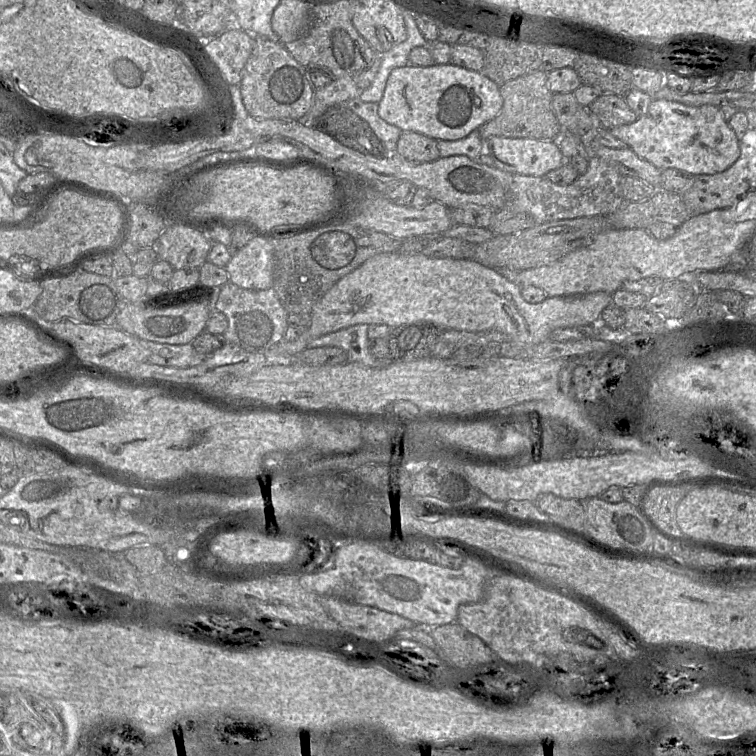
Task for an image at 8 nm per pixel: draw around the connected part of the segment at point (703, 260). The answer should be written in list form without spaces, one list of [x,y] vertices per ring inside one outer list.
[[[715,209],[699,215],[691,215],[677,229],[676,233],[665,240],[657,240],[646,229],[609,228],[600,233],[589,245],[574,250],[560,260],[549,265],[518,271],[516,283],[520,287],[535,286],[543,290],[548,297],[574,296],[604,291],[609,294],[620,289],[625,281],[640,280],[647,277],[659,277],[663,280],[684,278],[703,271],[718,271],[731,264],[744,237],[754,226],[754,220],[729,223],[722,218],[722,209]]]

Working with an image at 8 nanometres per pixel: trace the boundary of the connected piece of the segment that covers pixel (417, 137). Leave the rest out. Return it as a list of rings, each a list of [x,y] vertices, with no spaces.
[[[413,131],[401,132],[395,153],[414,162],[431,162],[440,157],[437,140]]]

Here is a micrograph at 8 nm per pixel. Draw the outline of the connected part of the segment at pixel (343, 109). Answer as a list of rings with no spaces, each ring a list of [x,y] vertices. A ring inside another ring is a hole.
[[[347,102],[338,103],[326,109],[325,112],[320,117],[316,118],[314,120],[314,127],[312,128],[317,129],[318,131],[326,135],[329,135],[342,145],[354,149],[365,155],[380,156],[386,154],[394,154],[394,153],[387,153],[385,151],[384,144],[378,139],[378,137],[372,131],[368,123],[362,119],[359,120],[357,117],[358,116],[349,107],[347,107]]]

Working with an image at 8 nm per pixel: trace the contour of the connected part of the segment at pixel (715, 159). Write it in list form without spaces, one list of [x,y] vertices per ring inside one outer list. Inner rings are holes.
[[[653,99],[645,114],[631,124],[611,128],[610,132],[660,170],[675,168],[692,175],[711,175],[727,170],[740,155],[740,140],[715,105],[690,106]]]

